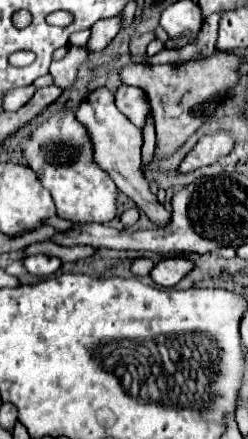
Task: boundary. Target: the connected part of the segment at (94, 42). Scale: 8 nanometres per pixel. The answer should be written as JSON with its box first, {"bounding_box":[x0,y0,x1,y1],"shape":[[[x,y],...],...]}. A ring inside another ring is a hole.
{"bounding_box":[86,16,122,54],"shape":[[[112,16],[110,20],[98,20],[98,24],[94,24],[94,28],[90,28],[90,40],[86,42],[86,50],[88,54],[98,54],[102,52],[112,40],[114,36],[120,32],[120,24],[122,24],[122,16]]]}

